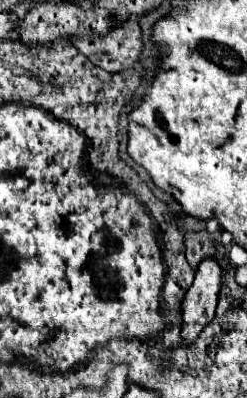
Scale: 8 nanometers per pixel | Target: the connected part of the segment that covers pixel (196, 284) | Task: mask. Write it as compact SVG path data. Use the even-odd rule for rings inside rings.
M205 259L197 273L191 289L185 293L181 303L181 343L187 347L197 339L207 323L215 317L217 293L221 289L221 269L215 259Z

